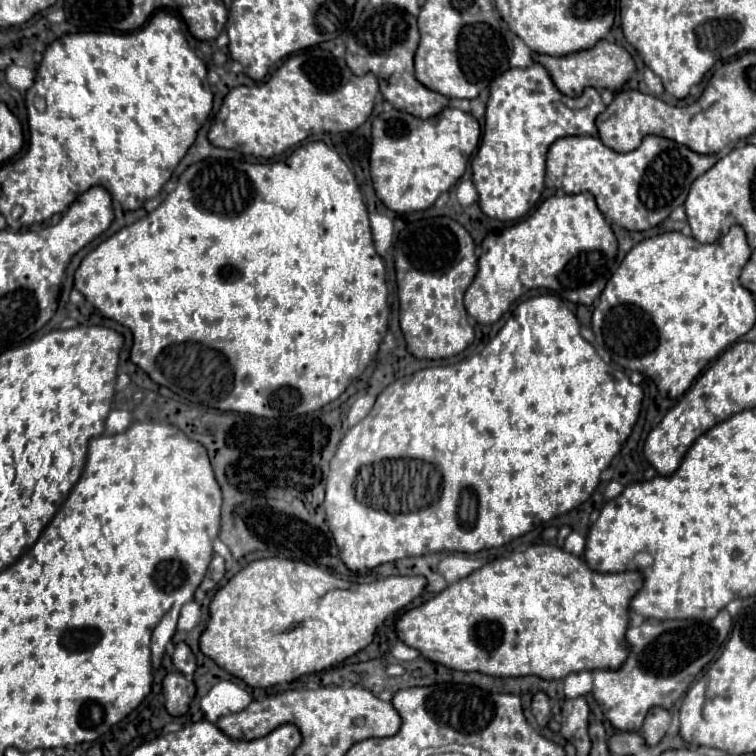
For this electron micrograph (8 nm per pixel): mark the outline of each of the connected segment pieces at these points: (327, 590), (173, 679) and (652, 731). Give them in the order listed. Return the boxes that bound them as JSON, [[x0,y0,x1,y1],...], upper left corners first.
[[199,560,427,688],[163,672,195,716],[641,706,671,746]]

